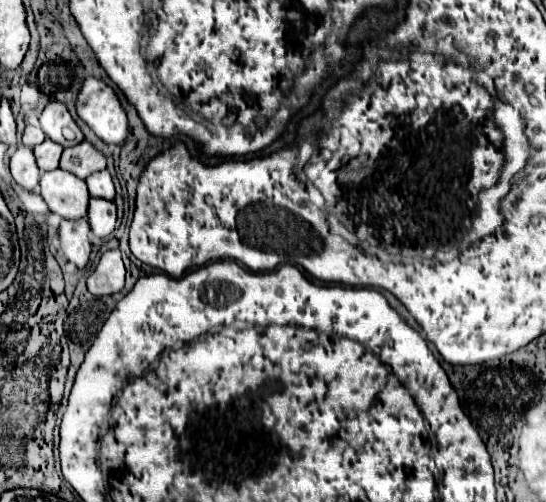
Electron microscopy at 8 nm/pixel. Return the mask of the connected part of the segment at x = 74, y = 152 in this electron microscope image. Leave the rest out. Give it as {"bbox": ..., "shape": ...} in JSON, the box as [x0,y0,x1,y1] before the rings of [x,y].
{"bbox":[59,140,105,180],"shape":[[[83,140],[81,144],[63,150],[59,168],[85,180],[89,174],[105,170],[105,156],[95,150],[87,140]]]}

